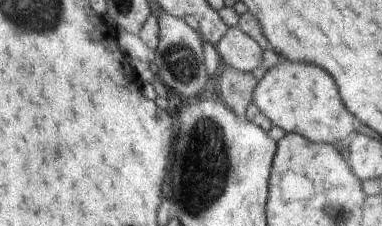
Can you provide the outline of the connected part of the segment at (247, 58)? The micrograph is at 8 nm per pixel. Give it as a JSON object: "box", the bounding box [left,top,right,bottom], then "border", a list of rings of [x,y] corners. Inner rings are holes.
{"box":[215,26,263,74],"border":[[[238,26],[228,28],[227,33],[215,45],[216,51],[227,66],[251,74],[263,60],[263,49]]]}

